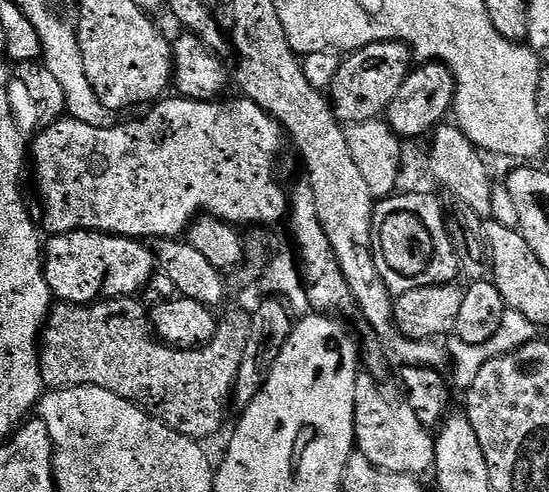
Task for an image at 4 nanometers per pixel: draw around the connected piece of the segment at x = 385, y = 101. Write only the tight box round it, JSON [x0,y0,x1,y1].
[328,41,412,127]

